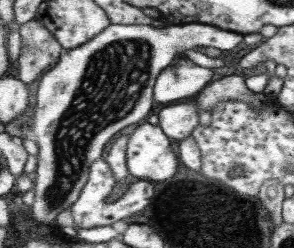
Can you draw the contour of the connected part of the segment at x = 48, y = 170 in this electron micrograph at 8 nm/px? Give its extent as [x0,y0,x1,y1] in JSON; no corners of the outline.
[29,24,242,226]

